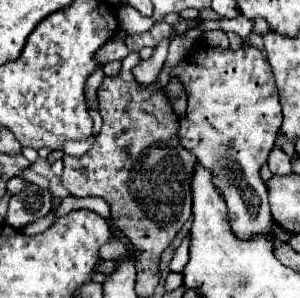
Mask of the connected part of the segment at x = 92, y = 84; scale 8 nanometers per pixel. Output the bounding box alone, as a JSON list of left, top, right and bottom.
[86,67,104,133]

